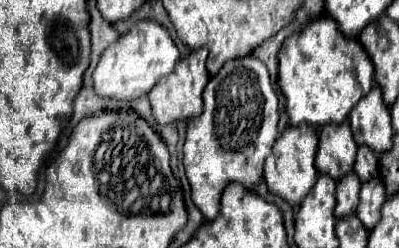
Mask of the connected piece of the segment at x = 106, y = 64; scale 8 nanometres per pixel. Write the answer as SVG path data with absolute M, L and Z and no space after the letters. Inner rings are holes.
M155 19L137 21L127 33L123 33L111 47L101 53L101 59L93 71L95 93L101 97L113 97L121 101L137 99L151 91L151 87L169 71L173 71L179 61L179 51L163 25Z

